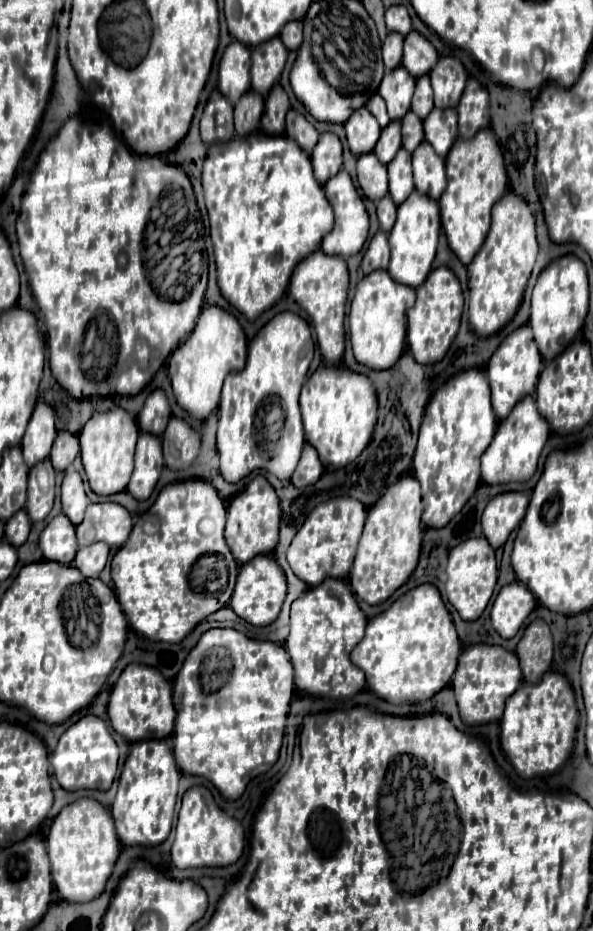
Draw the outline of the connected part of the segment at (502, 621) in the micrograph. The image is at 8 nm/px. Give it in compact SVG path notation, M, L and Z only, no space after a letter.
M512 581L500 589L494 599L490 619L494 629L504 637L510 639L518 633L524 619L536 607L536 599L526 585L520 581Z

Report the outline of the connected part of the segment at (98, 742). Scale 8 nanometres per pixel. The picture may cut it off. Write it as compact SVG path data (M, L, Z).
M84 715L80 721L70 725L58 745L56 751L50 755L52 771L58 783L68 789L108 789L118 771L118 745L110 735L108 723L98 715Z

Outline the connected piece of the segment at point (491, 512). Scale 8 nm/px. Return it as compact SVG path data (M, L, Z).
M508 491L492 497L482 513L484 537L498 549L506 543L508 535L520 525L528 507L528 495L520 491Z

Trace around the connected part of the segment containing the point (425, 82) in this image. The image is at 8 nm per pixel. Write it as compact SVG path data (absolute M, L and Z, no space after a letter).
M422 75L416 79L416 91L414 91L414 97L412 97L412 111L424 119L430 109L434 107L434 101L432 101L432 87L430 87L430 79L428 75Z

